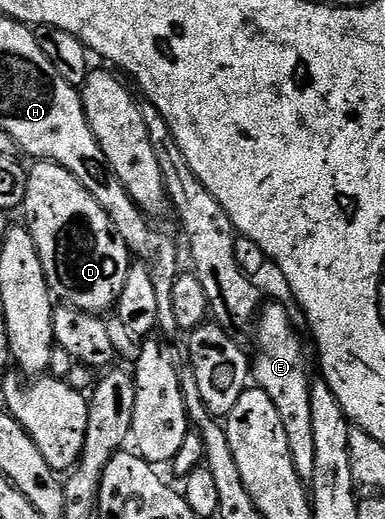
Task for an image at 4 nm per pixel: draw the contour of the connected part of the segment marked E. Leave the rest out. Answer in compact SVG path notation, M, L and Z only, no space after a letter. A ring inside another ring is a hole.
M270 304L261 309L256 321L258 353L252 356L252 380L272 398L276 410L280 410L280 422L284 422L284 434L288 434L288 446L300 478L309 482L312 470L316 470L316 438L313 434L312 394L310 364L302 349L302 340L294 329L294 320L282 304Z

